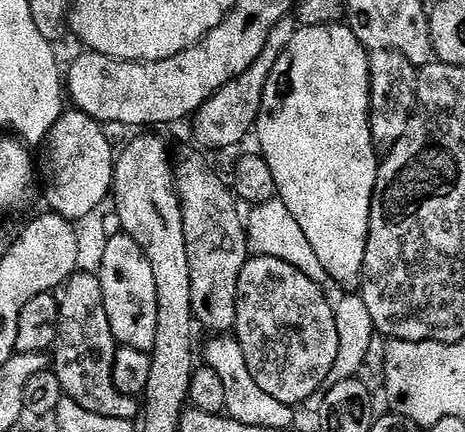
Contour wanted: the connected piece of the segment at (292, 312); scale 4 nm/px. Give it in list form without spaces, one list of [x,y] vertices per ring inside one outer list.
[[[276,283],[261,285],[243,294],[236,314],[236,328],[239,347],[245,353],[250,375],[257,381],[257,387],[266,395],[279,403],[300,401],[300,398],[311,402],[320,388],[327,386],[337,372],[340,360],[339,331],[336,318],[332,315],[323,317],[312,305],[291,297],[284,289],[279,289]]]

